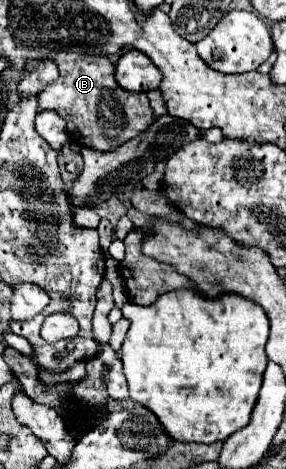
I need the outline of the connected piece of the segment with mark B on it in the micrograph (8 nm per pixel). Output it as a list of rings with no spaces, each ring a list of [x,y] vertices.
[[[59,53],[55,63],[61,71],[59,79],[47,85],[39,95],[39,109],[53,109],[67,121],[67,133],[73,143],[99,151],[113,151],[121,143],[133,139],[153,121],[153,109],[147,93],[123,91],[115,83],[115,65],[107,55]]]

